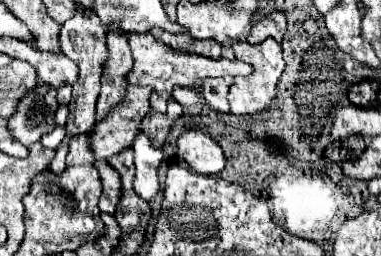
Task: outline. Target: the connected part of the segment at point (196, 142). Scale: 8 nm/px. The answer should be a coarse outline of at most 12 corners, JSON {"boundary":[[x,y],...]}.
{"boundary":[[202,131],[182,133],[178,151],[200,175],[226,165],[220,145]]}

